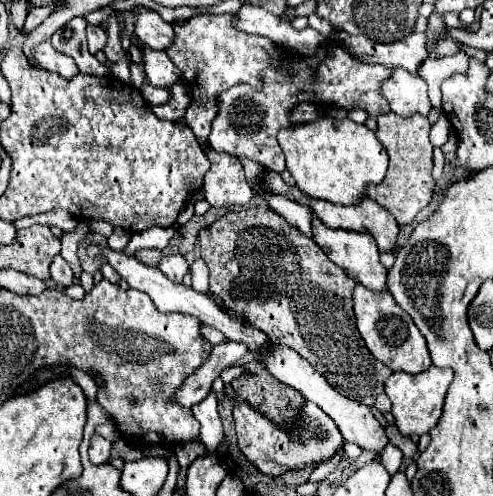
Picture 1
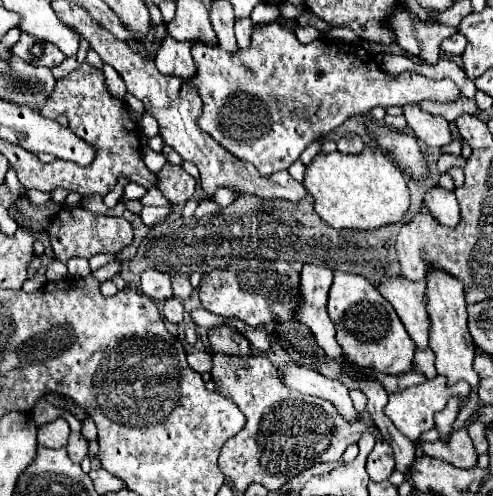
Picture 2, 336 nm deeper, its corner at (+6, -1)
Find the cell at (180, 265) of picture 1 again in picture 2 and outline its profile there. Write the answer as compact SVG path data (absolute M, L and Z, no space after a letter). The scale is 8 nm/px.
M148 270L142 274L142 294L146 294L152 300L168 300L172 298L170 288L170 276L158 270Z

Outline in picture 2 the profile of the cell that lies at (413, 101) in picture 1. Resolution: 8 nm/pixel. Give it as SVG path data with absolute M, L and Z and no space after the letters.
M406 104L404 118L408 122L408 128L420 142L428 146L444 146L452 142L452 136L448 132L448 120L442 116L424 112L418 104Z

